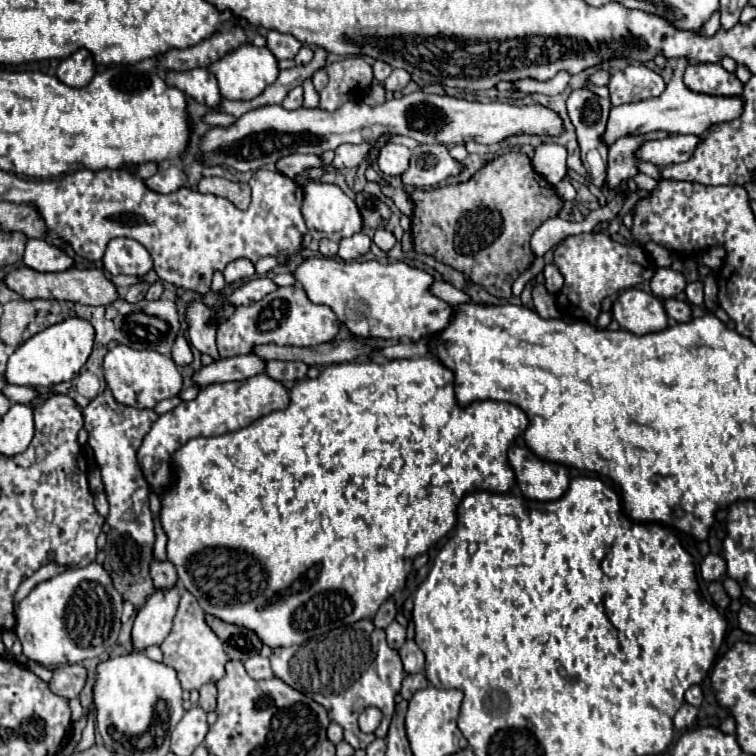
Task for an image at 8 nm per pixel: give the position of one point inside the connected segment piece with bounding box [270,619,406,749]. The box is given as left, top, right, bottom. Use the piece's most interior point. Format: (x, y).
(345, 673)

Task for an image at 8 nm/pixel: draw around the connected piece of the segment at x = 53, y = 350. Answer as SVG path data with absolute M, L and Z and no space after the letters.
M68 317L66 321L60 321L58 325L50 325L42 333L36 333L28 341L24 341L8 359L6 379L8 379L8 383L28 385L28 387L50 387L56 383L72 381L80 373L80 369L86 365L86 361L92 353L92 347L94 347L94 327L90 325L90 321L86 321L84 317Z

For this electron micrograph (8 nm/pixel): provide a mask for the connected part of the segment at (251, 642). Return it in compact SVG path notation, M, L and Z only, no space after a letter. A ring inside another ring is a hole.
M206 615L206 623L212 627L212 631L220 637L220 641L224 643L226 655L230 659L236 661L244 661L246 657L252 657L256 653L260 653L262 649L262 641L258 639L258 635L246 627L238 627L238 625L230 625L214 615Z

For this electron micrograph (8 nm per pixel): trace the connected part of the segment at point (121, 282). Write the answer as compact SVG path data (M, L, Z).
M118 275L118 277L112 277L112 281L114 281L114 285L118 287L118 291L124 295L128 287L132 287L132 285L140 283L142 279L138 279L138 277L128 277L128 275Z

